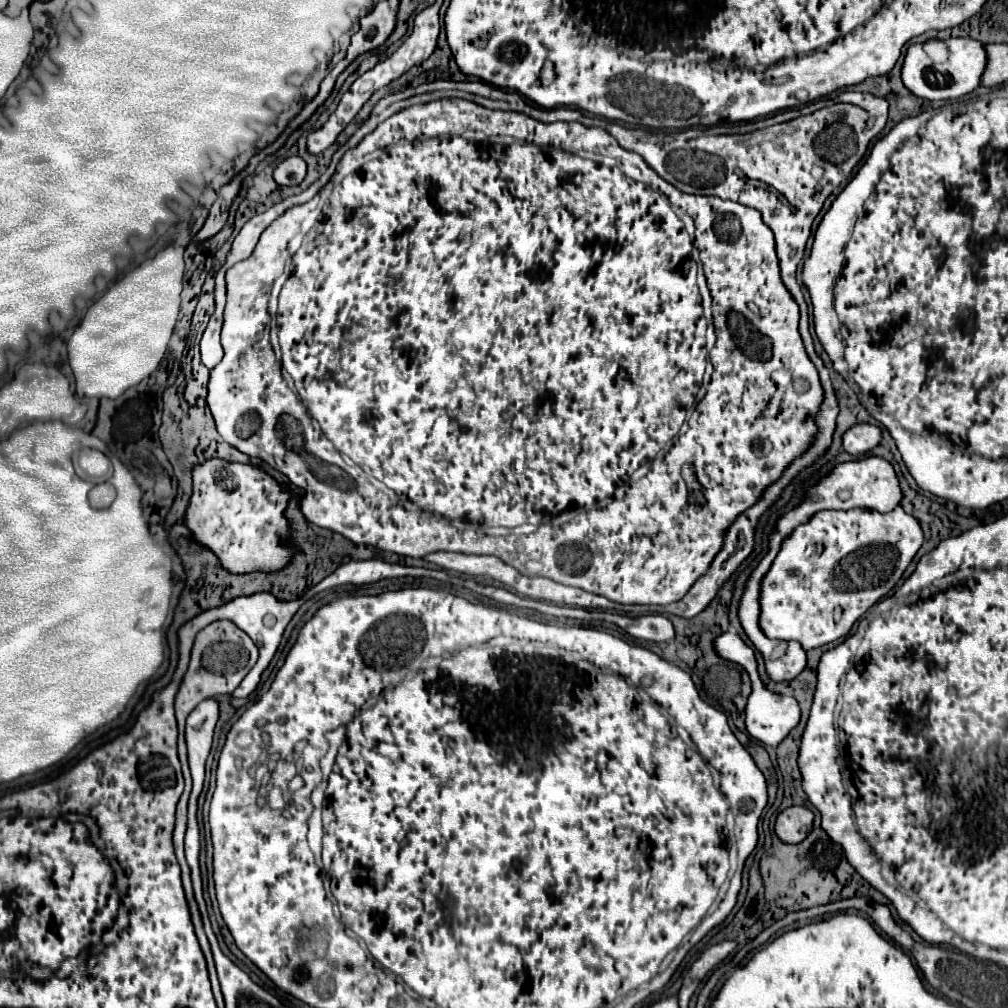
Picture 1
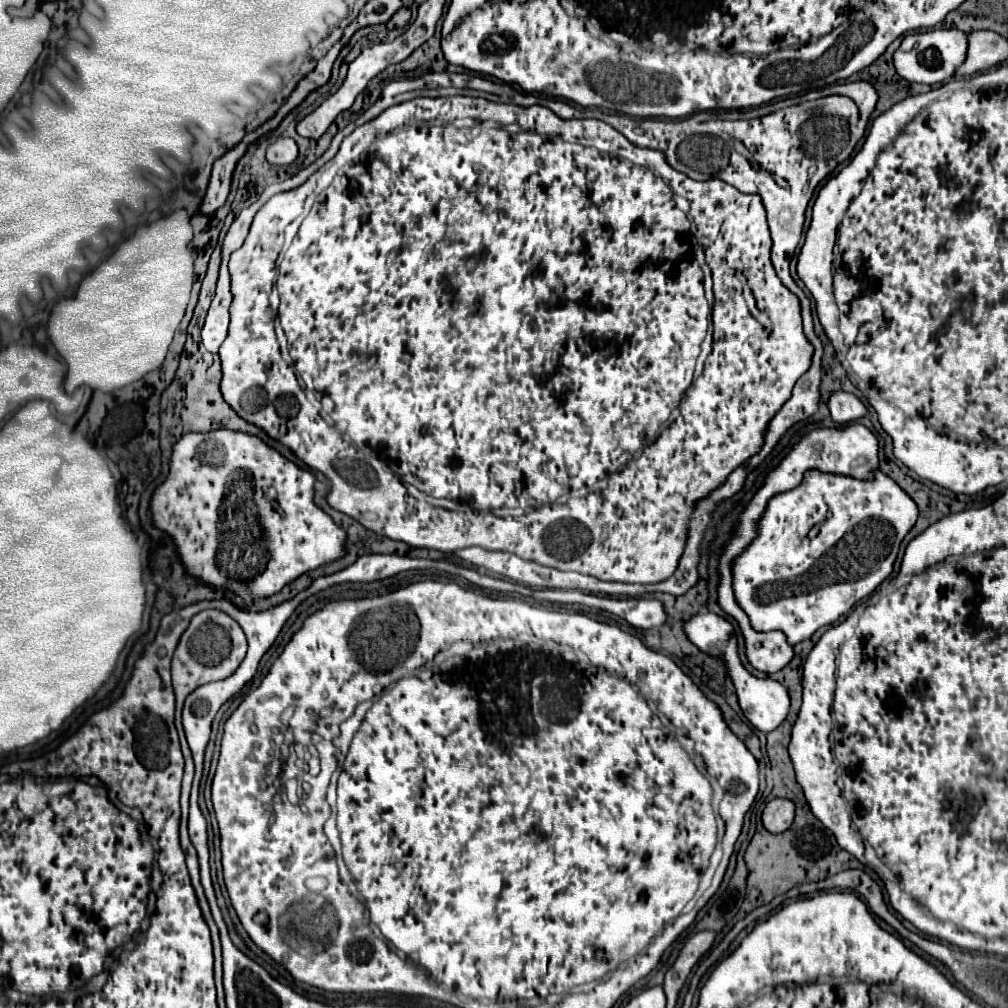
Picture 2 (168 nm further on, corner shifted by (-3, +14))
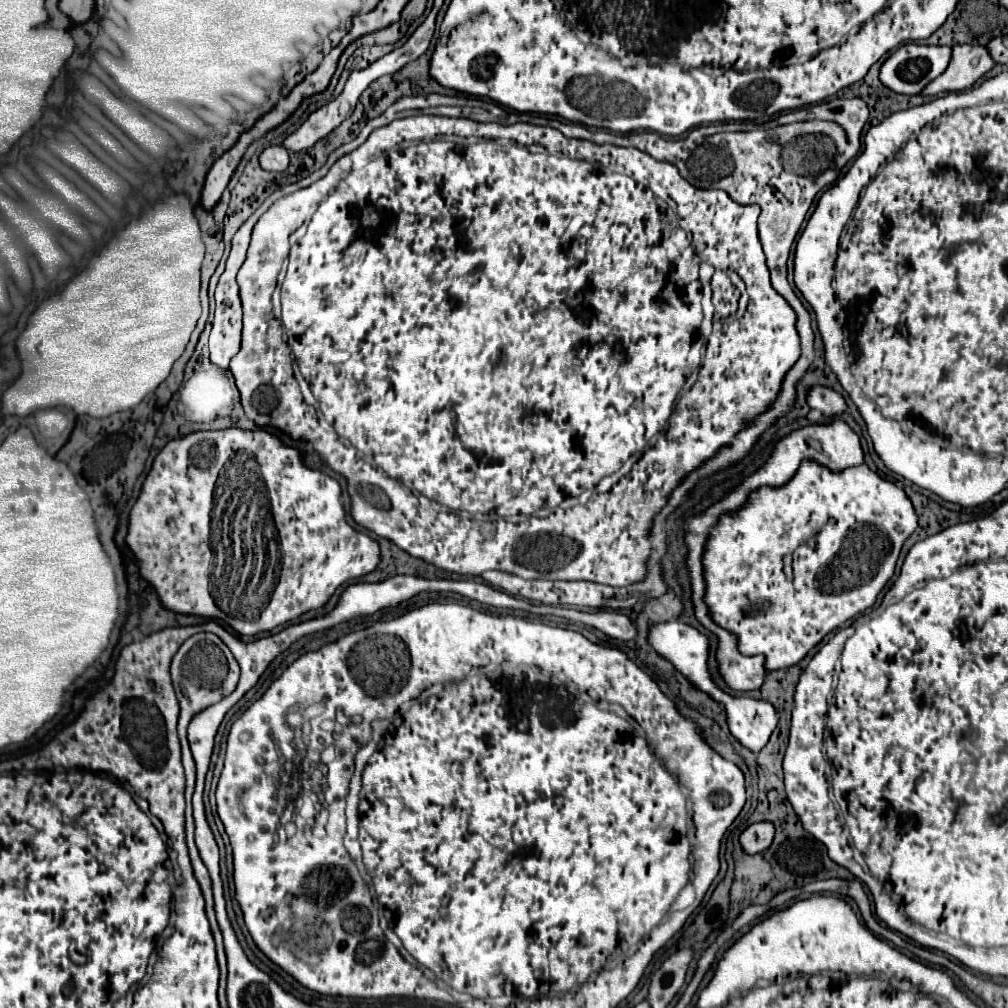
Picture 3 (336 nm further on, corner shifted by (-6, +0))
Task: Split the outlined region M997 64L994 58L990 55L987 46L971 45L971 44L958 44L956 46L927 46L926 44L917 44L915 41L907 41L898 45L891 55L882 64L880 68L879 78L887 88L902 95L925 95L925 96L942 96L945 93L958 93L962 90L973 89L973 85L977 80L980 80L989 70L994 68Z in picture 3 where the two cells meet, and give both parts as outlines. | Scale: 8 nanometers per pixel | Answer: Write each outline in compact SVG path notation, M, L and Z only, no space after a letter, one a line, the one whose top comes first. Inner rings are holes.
M907 41L891 51L890 57L882 64L879 73L880 81L897 94L922 95L927 86L947 70L951 53L952 47L950 46L927 46L917 44L915 41Z
M958 44L952 47L950 64L947 70L922 92L925 96L942 96L945 93L958 93L962 90L973 89L973 85L977 80L980 80L989 70L994 68L997 64L994 58L990 55L990 51L987 46L983 45L971 45L971 44Z

